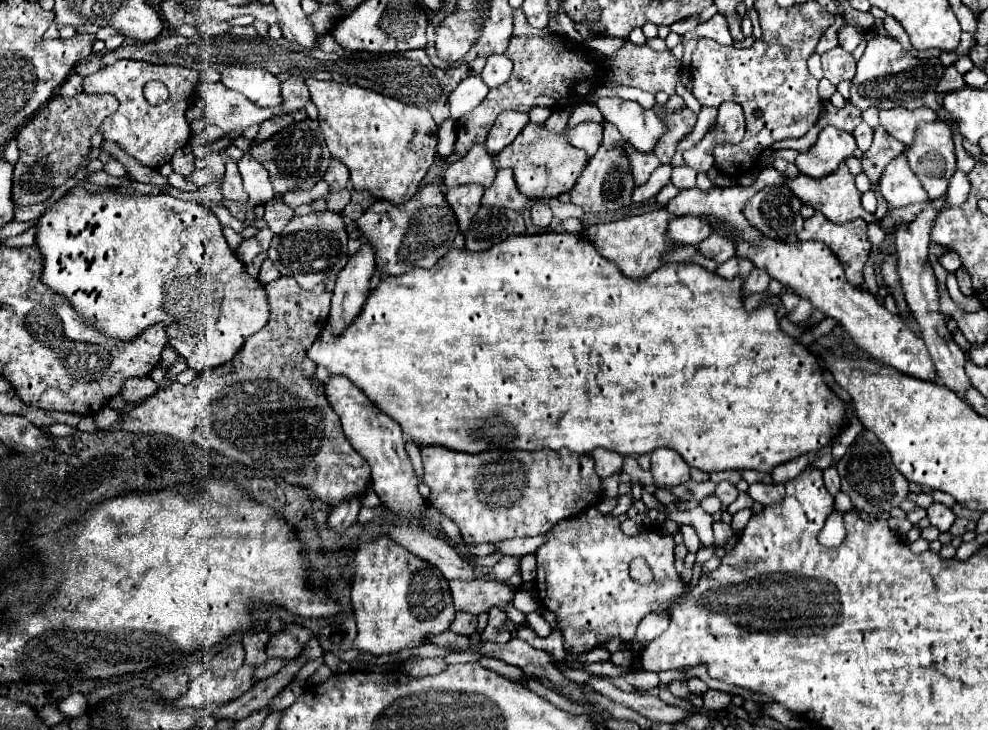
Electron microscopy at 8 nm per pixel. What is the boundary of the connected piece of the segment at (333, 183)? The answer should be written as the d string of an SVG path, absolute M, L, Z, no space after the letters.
M331 159L331 165L325 173L325 183L329 185L329 191L339 191L339 189L345 189L347 187L347 181L349 181L349 171L347 167L337 161L337 159Z

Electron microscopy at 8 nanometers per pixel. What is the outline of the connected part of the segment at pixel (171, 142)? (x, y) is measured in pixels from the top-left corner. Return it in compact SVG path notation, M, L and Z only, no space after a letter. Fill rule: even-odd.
M117 61L115 65L109 65L109 67L103 67L99 69L97 73L89 75L83 79L83 93L111 93L117 101L119 101L119 107L113 115L109 115L103 125L99 127L99 133L103 135L103 139L107 141L115 141L125 153L129 153L131 157L135 157L141 165L145 167L151 167L151 169L159 169L161 165L169 163L173 153L177 149L181 149L183 145L187 145L187 141L191 139L191 129L189 129L189 123L185 119L185 111L189 109L191 105L191 97L193 97L193 91L197 89L197 85L201 83L201 75L199 71L195 69L187 69L187 67L175 67L175 65L147 65L143 61ZM147 81L163 81L169 89L169 99L161 105L151 105L145 97L143 97L143 87Z

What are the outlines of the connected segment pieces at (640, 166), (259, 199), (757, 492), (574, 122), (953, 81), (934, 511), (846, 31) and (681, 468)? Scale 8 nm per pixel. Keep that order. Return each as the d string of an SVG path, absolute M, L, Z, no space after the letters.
M625 143L623 149L625 149L625 155L629 155L629 171L633 175L635 185L643 185L659 165L657 157L655 155L643 155L637 149L633 149L633 145L629 145L629 143Z
M245 153L245 157L237 165L239 165L239 173L243 177L245 191L249 193L251 207L273 199L273 187L269 181L269 173L259 161L255 161L251 157L251 153Z
M755 483L749 487L749 495L753 497L753 501L761 503L761 505L775 505L777 501L783 501L785 497L785 487L783 485L763 485L763 483Z
M583 103L583 105L577 105L573 111L571 111L571 117L569 117L569 127L577 127L579 123L583 121L597 121L601 123L603 121L603 115L597 107L589 105L589 103Z
M953 65L947 67L947 69L943 71L943 77L941 77L939 85L937 85L939 93L951 93L951 91L957 91L957 89L961 89L961 87L965 87L963 75L961 75Z
M933 503L933 505L927 509L927 517L929 517L931 525L935 525L935 527L937 527L941 533L949 531L951 523L955 521L955 515L953 515L953 511L951 511L949 507L941 505L941 503Z
M845 25L841 31L839 31L839 45L845 49L845 51L849 51L849 53L853 53L855 49L857 49L857 45L861 43L861 33L863 35L867 35L869 39L873 39L875 37L875 33L873 31L859 31L857 27L851 27L851 25Z
M655 449L651 453L651 475L653 481L649 485L651 491L655 489L669 489L681 483L687 483L691 479L689 475L691 467L681 459L679 453L671 449Z

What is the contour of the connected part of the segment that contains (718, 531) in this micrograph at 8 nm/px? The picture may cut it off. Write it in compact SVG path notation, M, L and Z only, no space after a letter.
M723 521L713 523L713 531L715 531L715 543L717 543L719 547L725 547L725 543L727 543L727 541L731 539L731 535L733 535L731 525L727 525L727 523L723 523Z

